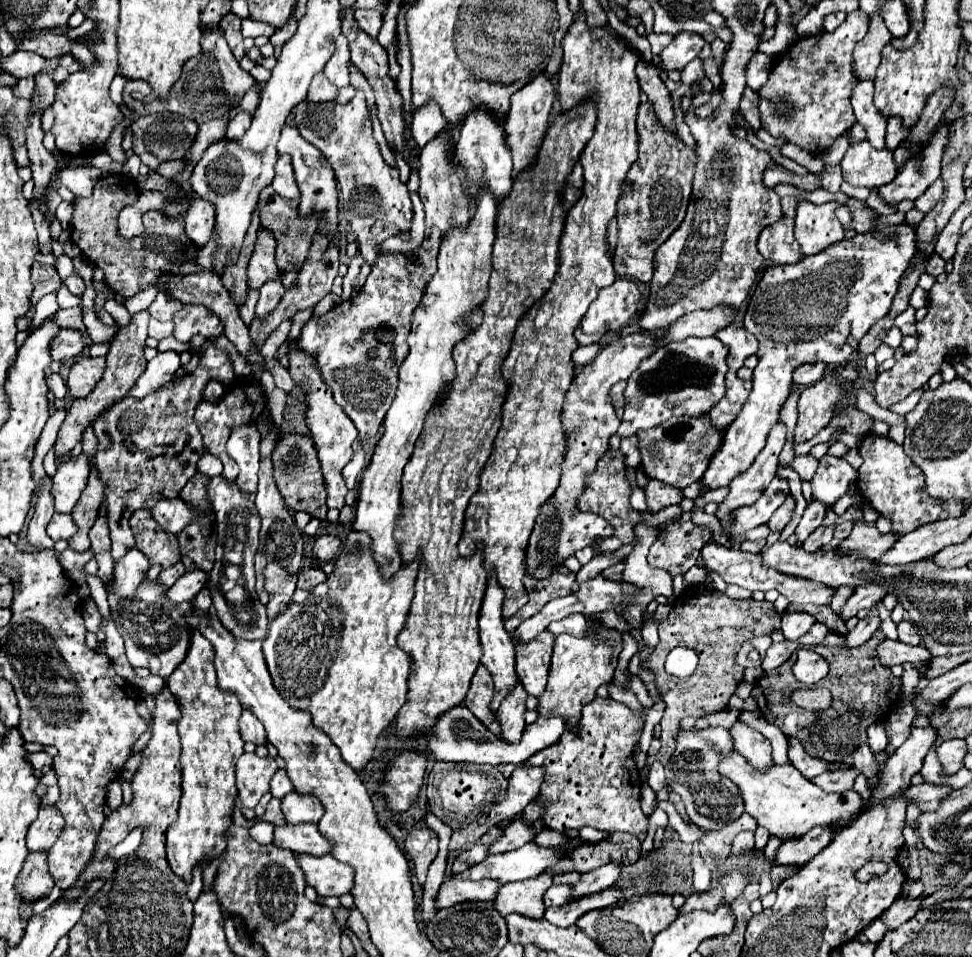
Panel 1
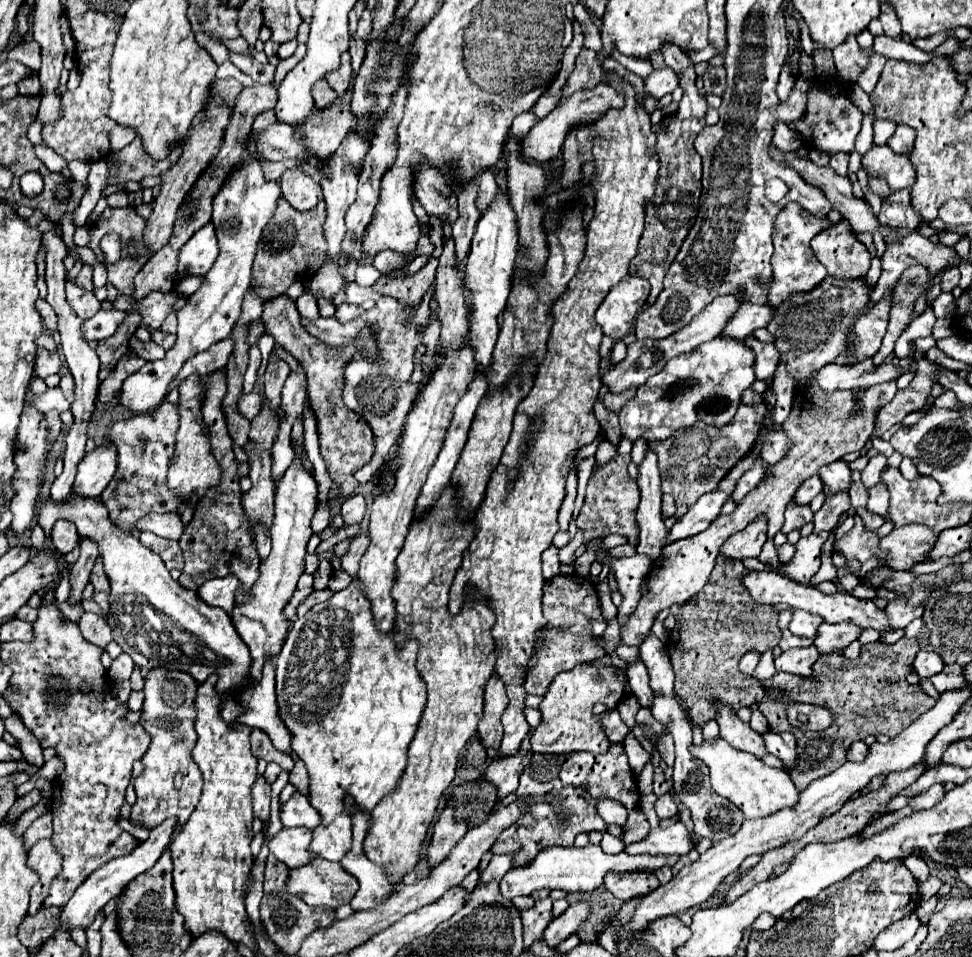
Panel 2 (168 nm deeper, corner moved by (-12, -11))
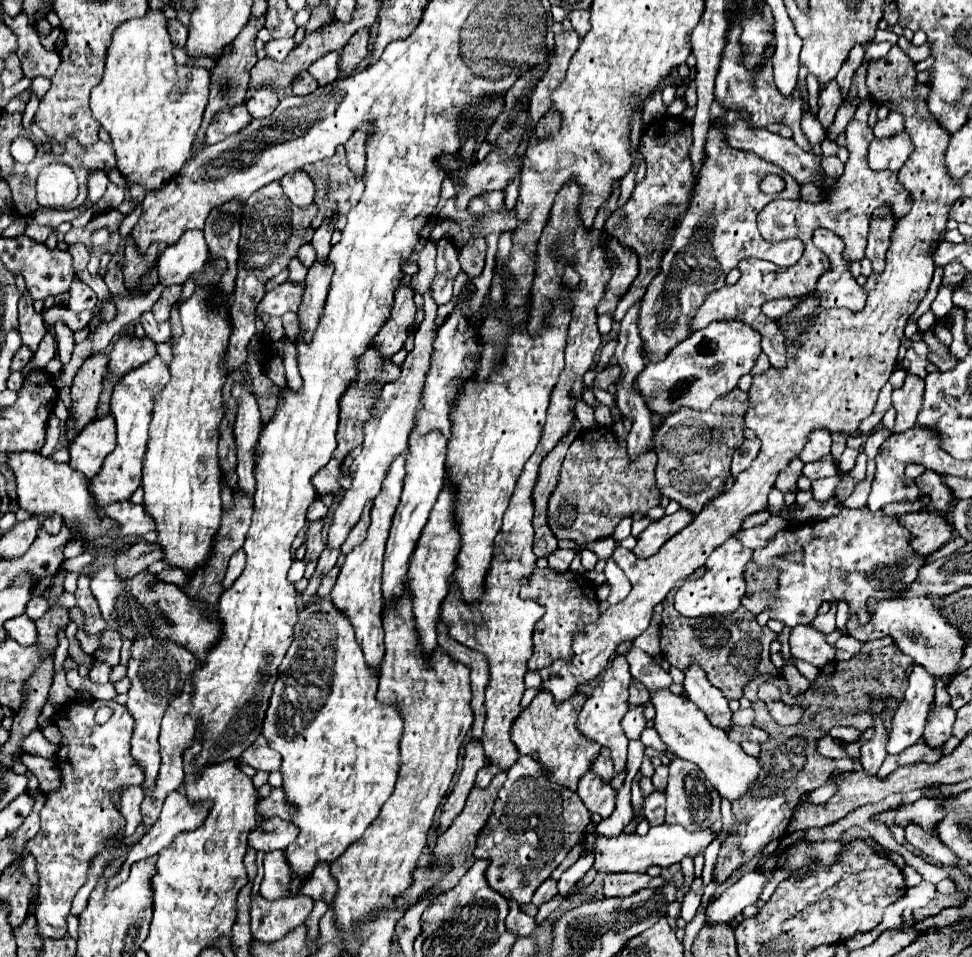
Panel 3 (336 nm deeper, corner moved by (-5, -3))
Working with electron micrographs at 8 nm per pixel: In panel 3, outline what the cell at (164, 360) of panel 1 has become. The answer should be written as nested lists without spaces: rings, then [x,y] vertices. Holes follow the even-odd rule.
[[[293,280],[275,286],[271,292],[263,296],[257,314],[267,312],[269,316],[283,316],[287,312],[297,312],[301,304],[301,292],[305,290],[303,286],[305,286],[303,282],[293,282]]]

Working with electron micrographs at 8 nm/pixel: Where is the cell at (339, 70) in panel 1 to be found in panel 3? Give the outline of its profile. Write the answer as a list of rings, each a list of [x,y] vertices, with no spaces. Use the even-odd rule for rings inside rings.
[[[337,52],[325,54],[323,58],[315,60],[307,72],[319,82],[319,86],[331,84],[333,80],[339,78],[339,54]]]

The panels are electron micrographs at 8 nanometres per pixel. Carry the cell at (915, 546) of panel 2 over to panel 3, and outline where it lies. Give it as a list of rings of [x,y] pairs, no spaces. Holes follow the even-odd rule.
[[[921,510],[915,514],[903,514],[901,524],[913,534],[911,546],[917,554],[929,556],[953,538],[953,526],[947,516],[937,510]]]

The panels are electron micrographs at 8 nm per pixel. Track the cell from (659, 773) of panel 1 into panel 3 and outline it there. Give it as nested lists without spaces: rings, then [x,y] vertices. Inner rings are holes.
[[[653,792],[645,798],[645,818],[649,826],[659,826],[665,820],[665,794]]]

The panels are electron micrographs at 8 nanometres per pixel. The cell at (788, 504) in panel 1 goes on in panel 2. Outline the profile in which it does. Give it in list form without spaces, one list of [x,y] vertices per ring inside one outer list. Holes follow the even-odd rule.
[[[788,504],[786,508],[786,522],[782,526],[782,532],[788,534],[792,530],[800,530],[804,524],[808,524],[812,520],[812,510],[810,506],[796,506],[796,504]]]

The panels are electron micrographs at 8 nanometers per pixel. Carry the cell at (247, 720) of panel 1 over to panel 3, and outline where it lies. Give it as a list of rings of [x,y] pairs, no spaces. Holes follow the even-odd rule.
[[[259,736],[259,738],[255,740],[255,744],[251,744],[251,746],[243,752],[241,760],[243,760],[245,764],[253,766],[255,770],[269,772],[269,774],[271,774],[271,772],[277,772],[279,766],[281,766],[281,756],[279,756],[273,748],[269,748],[269,744],[267,744],[267,740],[265,740],[263,736]]]

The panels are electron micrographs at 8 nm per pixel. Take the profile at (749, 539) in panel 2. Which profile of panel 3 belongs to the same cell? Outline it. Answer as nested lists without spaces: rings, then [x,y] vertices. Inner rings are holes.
[[[729,538],[723,546],[719,546],[705,564],[705,574],[699,580],[687,580],[683,586],[677,588],[673,596],[675,610],[683,616],[711,616],[711,614],[729,614],[741,606],[741,598],[745,594],[745,580],[743,572],[747,562],[751,560],[749,548],[743,548],[739,540]]]

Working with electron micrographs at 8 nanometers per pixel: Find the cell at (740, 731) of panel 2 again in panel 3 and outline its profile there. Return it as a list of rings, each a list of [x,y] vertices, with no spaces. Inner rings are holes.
[[[691,664],[689,668],[685,668],[685,680],[683,680],[687,698],[693,700],[697,704],[697,708],[701,708],[707,716],[707,720],[719,728],[729,728],[731,726],[731,710],[727,706],[727,700],[723,696],[723,692],[719,688],[715,688],[705,670],[701,670],[701,666]]]

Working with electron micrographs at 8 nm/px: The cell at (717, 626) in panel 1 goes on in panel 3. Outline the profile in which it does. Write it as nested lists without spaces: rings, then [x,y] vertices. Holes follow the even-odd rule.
[[[671,594],[663,600],[663,624],[661,624],[661,650],[667,662],[679,670],[685,670],[689,664],[699,664],[713,686],[723,690],[727,700],[741,700],[743,690],[753,676],[759,674],[783,674],[769,660],[769,644],[777,634],[767,626],[759,626],[755,616],[743,606],[733,614],[705,616],[705,618],[685,618],[673,608]],[[747,642],[751,642],[747,646]],[[757,642],[769,642],[767,646],[755,646]],[[665,644],[665,648],[663,648]]]

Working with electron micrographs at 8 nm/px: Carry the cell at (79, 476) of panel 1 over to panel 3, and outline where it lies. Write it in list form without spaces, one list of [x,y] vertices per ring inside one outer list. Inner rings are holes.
[[[111,414],[95,418],[69,446],[71,450],[71,466],[85,474],[85,478],[93,478],[105,460],[107,454],[115,450],[115,420]]]

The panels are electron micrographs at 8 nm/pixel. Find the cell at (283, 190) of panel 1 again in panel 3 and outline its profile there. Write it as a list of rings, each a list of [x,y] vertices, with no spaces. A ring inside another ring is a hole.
[[[297,170],[293,174],[285,174],[279,180],[285,196],[295,204],[295,206],[309,206],[313,204],[313,196],[315,196],[315,184],[311,180],[309,174],[305,174],[303,170]]]

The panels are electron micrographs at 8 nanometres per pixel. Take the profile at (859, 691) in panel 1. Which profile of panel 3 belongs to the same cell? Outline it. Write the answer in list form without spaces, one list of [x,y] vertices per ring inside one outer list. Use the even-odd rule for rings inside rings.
[[[885,646],[879,650],[873,650],[871,654],[855,654],[849,662],[829,662],[821,668],[817,680],[811,684],[811,688],[799,696],[789,696],[789,686],[783,676],[773,674],[761,674],[753,680],[753,684],[771,682],[777,688],[781,688],[783,696],[789,698],[789,704],[797,704],[805,710],[799,724],[793,726],[779,726],[771,714],[767,712],[767,706],[759,702],[757,698],[751,700],[751,708],[755,710],[753,726],[767,732],[769,740],[761,744],[759,758],[761,760],[761,776],[753,782],[753,788],[733,804],[733,814],[737,818],[737,824],[729,830],[729,834],[735,834],[735,840],[725,840],[719,852],[719,858],[715,862],[713,870],[713,882],[719,886],[723,884],[733,870],[747,864],[753,856],[759,856],[763,848],[783,836],[783,830],[791,818],[791,810],[795,808],[795,800],[799,800],[805,792],[811,792],[813,788],[819,788],[833,776],[835,762],[831,758],[821,758],[815,750],[815,742],[833,726],[855,726],[861,732],[865,728],[871,728],[871,718],[867,716],[867,706],[871,704],[871,698],[883,698],[887,702],[887,694],[901,700],[907,688],[907,674],[905,670],[913,664],[909,656],[903,656],[895,646]]]

